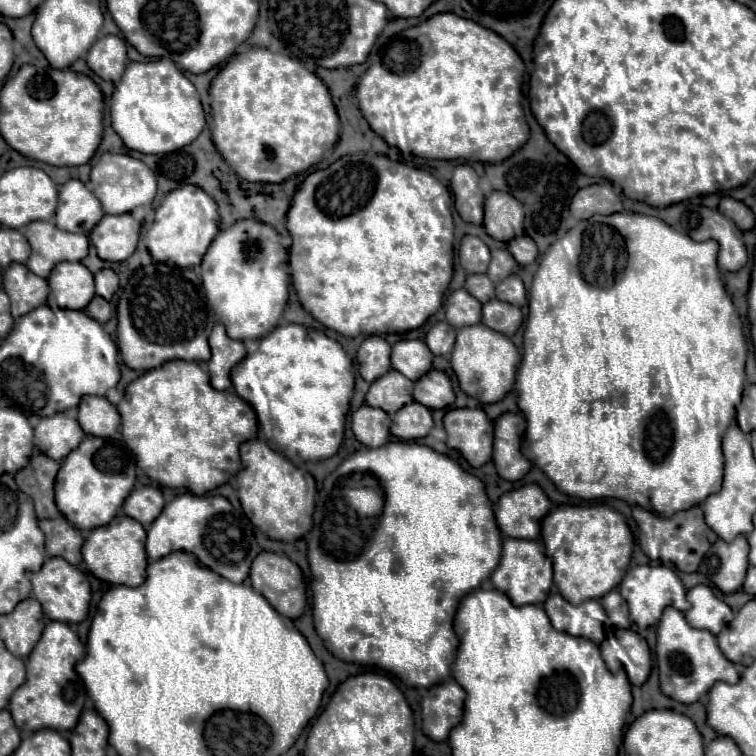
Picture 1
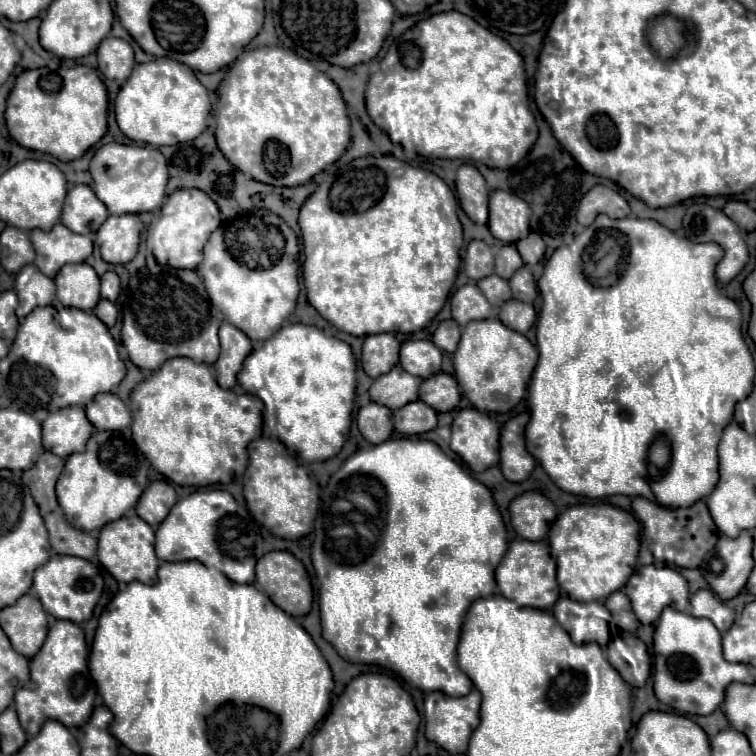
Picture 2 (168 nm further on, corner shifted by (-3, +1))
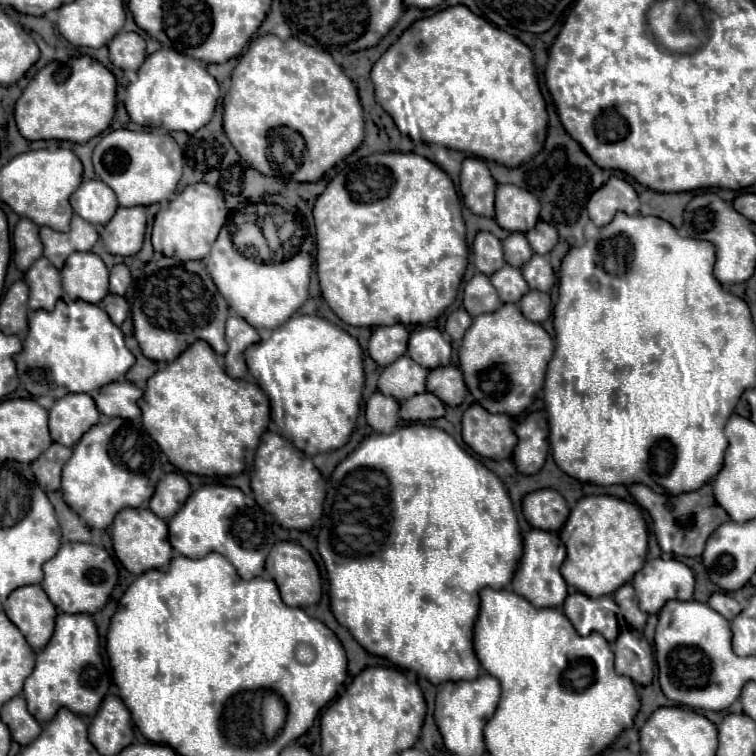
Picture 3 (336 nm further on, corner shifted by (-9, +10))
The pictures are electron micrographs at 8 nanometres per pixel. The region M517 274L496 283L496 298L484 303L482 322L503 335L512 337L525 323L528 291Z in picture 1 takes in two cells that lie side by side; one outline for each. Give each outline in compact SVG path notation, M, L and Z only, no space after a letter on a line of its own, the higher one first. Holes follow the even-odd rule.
M512 274L496 283L496 299L525 309L528 306L528 291L517 274Z
M496 298L482 307L482 322L485 326L510 337L523 327L525 315L524 309Z

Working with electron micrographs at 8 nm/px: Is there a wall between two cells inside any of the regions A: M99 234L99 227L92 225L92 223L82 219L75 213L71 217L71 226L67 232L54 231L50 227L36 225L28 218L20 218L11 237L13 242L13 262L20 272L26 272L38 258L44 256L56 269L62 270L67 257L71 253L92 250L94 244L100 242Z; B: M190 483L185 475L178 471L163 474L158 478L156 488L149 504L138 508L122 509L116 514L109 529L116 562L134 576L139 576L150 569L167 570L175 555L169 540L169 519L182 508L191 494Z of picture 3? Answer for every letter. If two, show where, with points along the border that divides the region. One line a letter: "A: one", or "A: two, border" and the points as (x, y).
A: two, border (40, 226), (38, 235), (43, 255)
B: two, border (148, 505), (155, 514), (167, 522)

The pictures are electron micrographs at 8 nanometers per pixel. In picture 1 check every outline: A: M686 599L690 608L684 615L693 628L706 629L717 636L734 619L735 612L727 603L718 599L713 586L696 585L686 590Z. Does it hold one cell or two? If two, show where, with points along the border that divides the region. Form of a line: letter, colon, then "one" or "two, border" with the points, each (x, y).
A: one

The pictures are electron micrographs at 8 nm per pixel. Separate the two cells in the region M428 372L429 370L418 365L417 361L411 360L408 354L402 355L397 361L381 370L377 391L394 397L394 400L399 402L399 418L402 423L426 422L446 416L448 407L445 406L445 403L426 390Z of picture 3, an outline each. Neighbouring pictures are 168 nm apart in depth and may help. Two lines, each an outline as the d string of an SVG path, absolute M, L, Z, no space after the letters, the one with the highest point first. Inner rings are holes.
M404 354L381 370L377 391L402 402L427 391L428 372L428 369L411 360L408 354Z
M428 391L399 402L399 418L402 423L438 419L446 416L447 410L445 403Z

